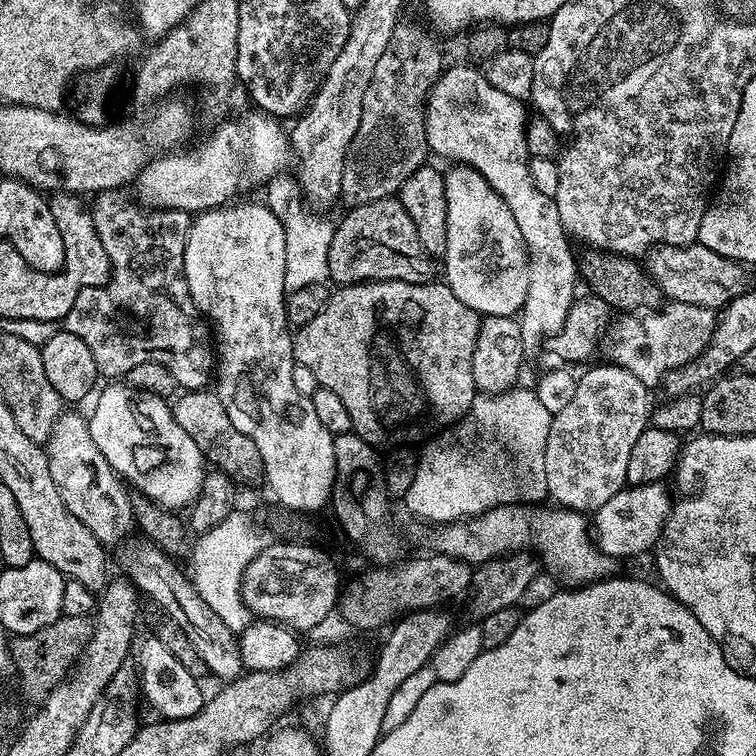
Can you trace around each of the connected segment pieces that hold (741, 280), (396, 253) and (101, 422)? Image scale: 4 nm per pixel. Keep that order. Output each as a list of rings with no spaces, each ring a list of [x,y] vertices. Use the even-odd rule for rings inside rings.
[[[698,242],[682,246],[657,244],[656,247],[648,249],[642,263],[648,277],[659,286],[661,293],[669,301],[677,300],[703,308],[720,310],[750,288],[748,276],[744,273],[747,272],[745,265],[722,258],[722,254],[714,254],[714,250]]]
[[[387,196],[378,202],[366,202],[347,209],[348,213],[341,218],[332,229],[330,242],[330,258],[328,259],[328,275],[336,286],[346,284],[363,284],[370,280],[405,280],[411,284],[433,283],[438,268],[434,258],[422,246],[418,239],[418,230],[414,230],[414,222],[410,222],[410,214],[402,206],[399,198]]]
[[[112,382],[109,388],[101,387],[98,395],[95,397],[96,405],[92,408],[92,416],[87,417],[88,429],[90,430],[90,438],[94,440],[94,446],[98,446],[98,450],[102,454],[102,458],[106,458],[108,465],[115,470],[116,475],[124,481],[125,485],[131,486],[141,496],[145,496],[159,508],[167,510],[180,510],[178,508],[187,509],[189,506],[195,505],[196,500],[200,496],[200,487],[204,481],[204,473],[206,471],[206,458],[202,454],[202,450],[198,450],[198,446],[194,446],[194,438],[190,438],[190,434],[186,434],[186,430],[182,430],[182,426],[178,426],[178,422],[174,422],[174,416],[169,401],[162,396],[154,396],[150,392],[143,390],[133,390],[124,382]]]

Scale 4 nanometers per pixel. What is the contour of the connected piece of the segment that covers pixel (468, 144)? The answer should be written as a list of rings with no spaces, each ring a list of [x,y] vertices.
[[[460,64],[449,66],[440,73],[440,79],[435,81],[431,92],[428,94],[428,102],[424,114],[424,133],[428,136],[429,153],[445,156],[456,164],[467,164],[468,167],[478,170],[482,178],[486,178],[493,190],[506,202],[510,208],[510,214],[514,214],[514,222],[522,230],[524,245],[528,251],[528,273],[530,274],[530,286],[526,286],[526,302],[518,313],[520,329],[525,345],[540,344],[549,338],[559,336],[566,322],[566,314],[573,300],[577,299],[576,284],[578,285],[578,260],[568,246],[569,237],[564,231],[558,218],[558,206],[555,199],[542,194],[536,186],[528,169],[529,155],[526,146],[526,115],[525,105],[521,101],[510,98],[510,94],[502,94],[502,90],[490,86],[490,82],[484,76],[479,67],[467,68]]]

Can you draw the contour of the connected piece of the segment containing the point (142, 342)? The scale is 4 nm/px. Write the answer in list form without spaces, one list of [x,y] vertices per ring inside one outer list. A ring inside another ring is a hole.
[[[116,190],[102,192],[90,204],[94,230],[98,230],[106,258],[110,258],[112,276],[101,288],[84,288],[80,291],[70,314],[64,316],[63,327],[78,334],[78,338],[90,346],[96,371],[101,377],[124,378],[130,370],[134,370],[134,366],[158,362],[166,366],[179,389],[201,391],[214,376],[214,340],[205,317],[196,309],[184,277],[184,251],[193,217],[173,208],[146,208],[135,199],[127,200],[120,195],[124,194]]]

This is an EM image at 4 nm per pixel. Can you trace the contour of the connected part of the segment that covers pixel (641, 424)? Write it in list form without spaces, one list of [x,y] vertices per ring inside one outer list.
[[[611,362],[603,363],[577,377],[573,400],[569,401],[565,409],[553,413],[547,430],[546,450],[543,452],[543,468],[546,470],[551,501],[559,507],[585,514],[594,514],[627,485],[626,471],[630,464],[630,453],[639,435],[649,427],[651,421],[649,385],[625,367]]]

